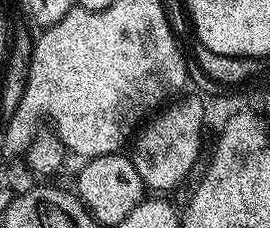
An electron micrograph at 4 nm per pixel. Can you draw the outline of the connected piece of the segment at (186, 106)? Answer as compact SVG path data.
M181 96L178 100L165 106L156 116L153 116L139 132L136 151L132 160L143 184L158 193L175 190L194 167L202 145L202 131L205 128L203 107L205 102L196 97Z

